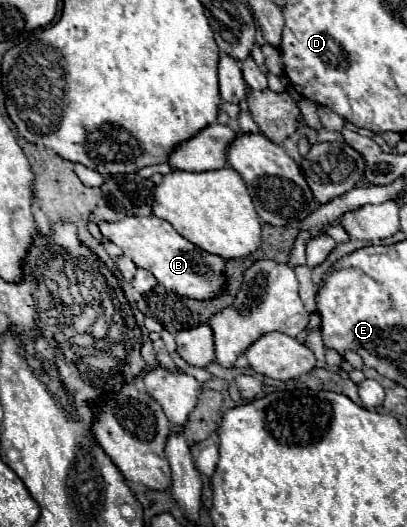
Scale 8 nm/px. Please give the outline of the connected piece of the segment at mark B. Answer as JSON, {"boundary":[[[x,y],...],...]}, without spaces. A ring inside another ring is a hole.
{"boundary":[[[154,215],[150,217],[124,217],[114,223],[100,221],[98,223],[102,235],[122,249],[122,255],[134,261],[136,267],[150,271],[160,285],[172,289],[178,295],[186,295],[190,299],[212,299],[224,285],[222,269],[224,259],[218,255],[202,253],[196,245],[184,239],[168,221],[162,221]],[[206,265],[210,267],[210,275],[206,273]]]}

